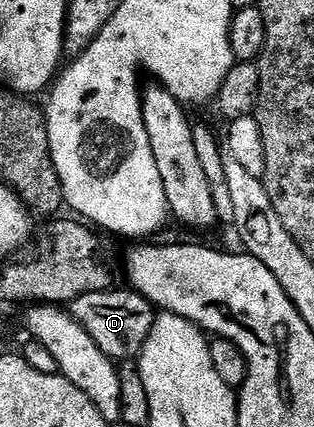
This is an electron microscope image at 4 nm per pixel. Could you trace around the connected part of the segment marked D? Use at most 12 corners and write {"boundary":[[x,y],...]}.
{"boundary":[[130,287],[70,302],[116,363],[138,358],[157,310]]}

